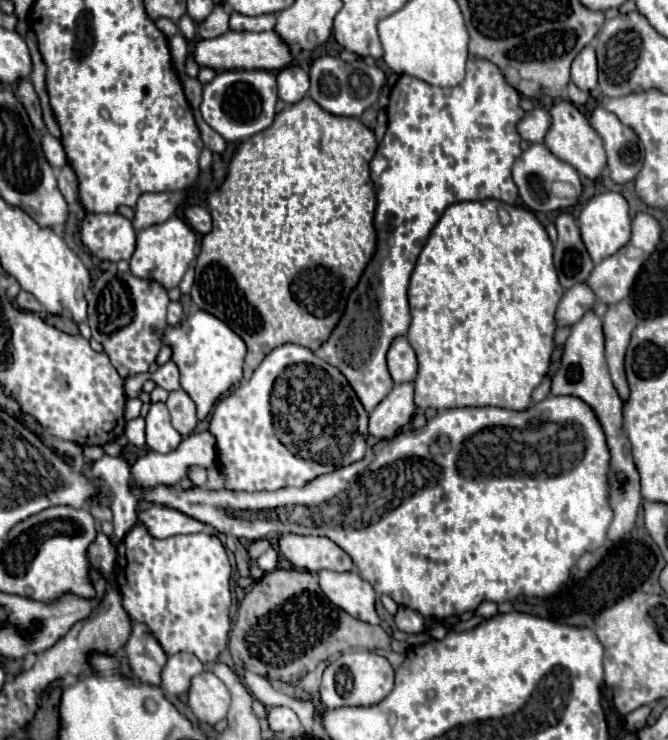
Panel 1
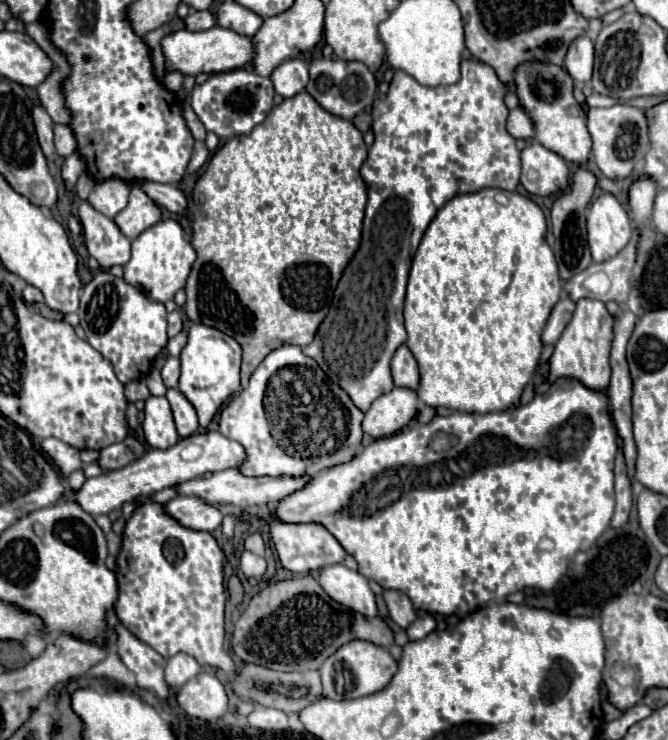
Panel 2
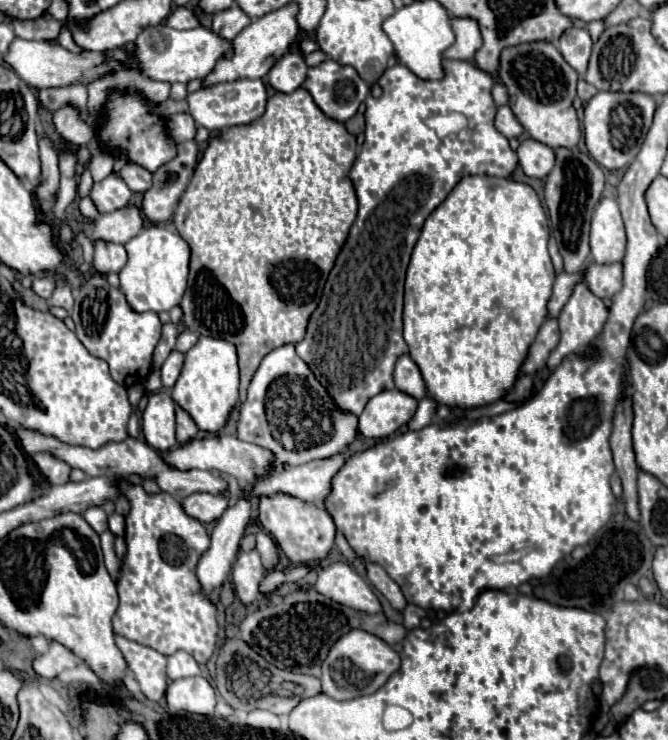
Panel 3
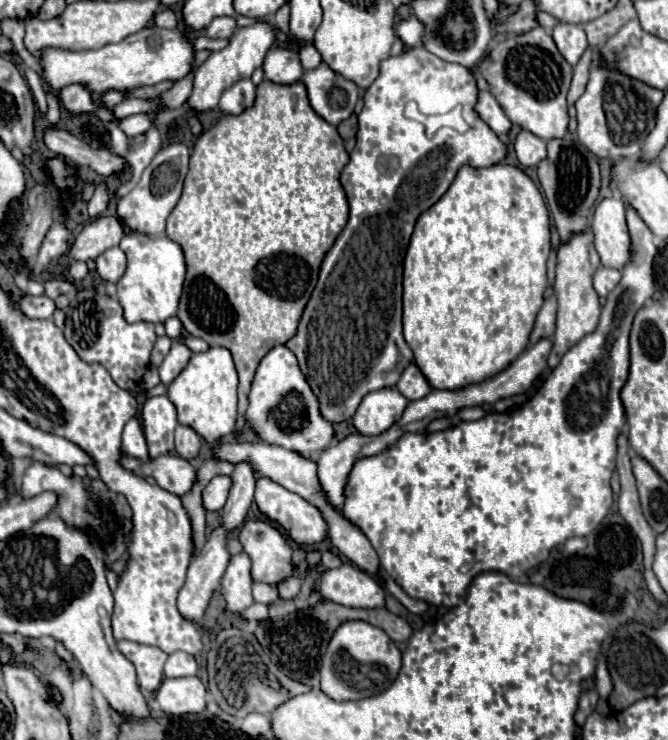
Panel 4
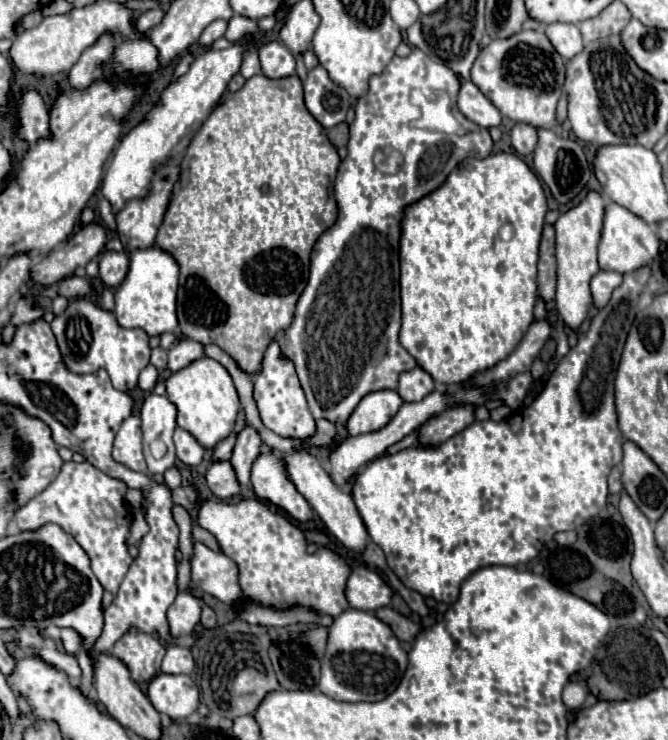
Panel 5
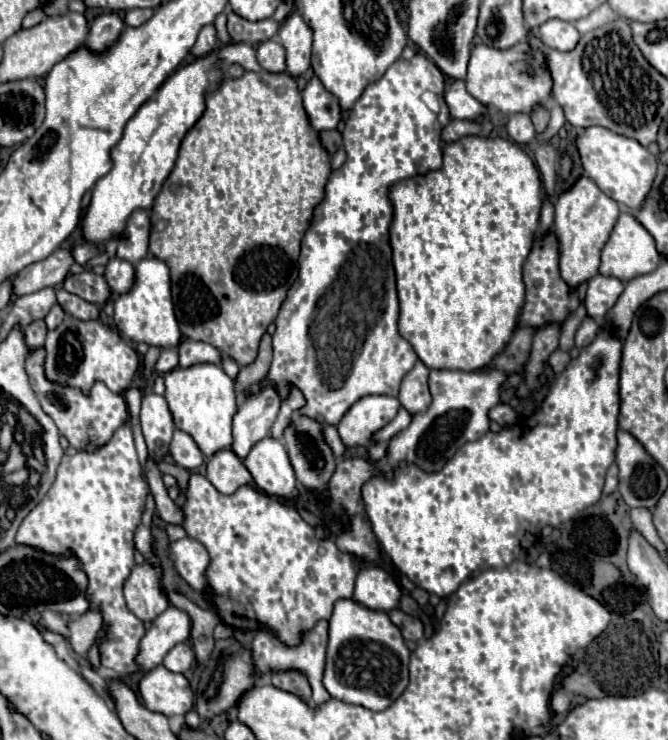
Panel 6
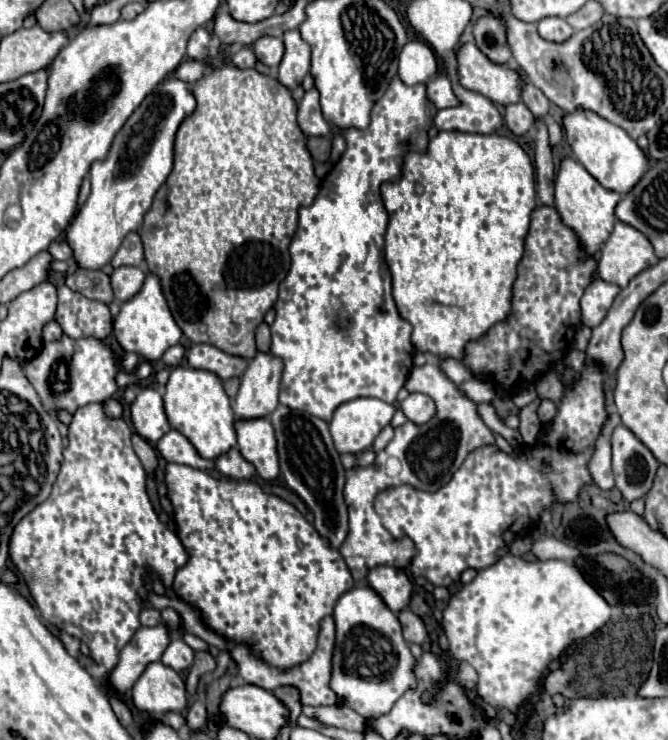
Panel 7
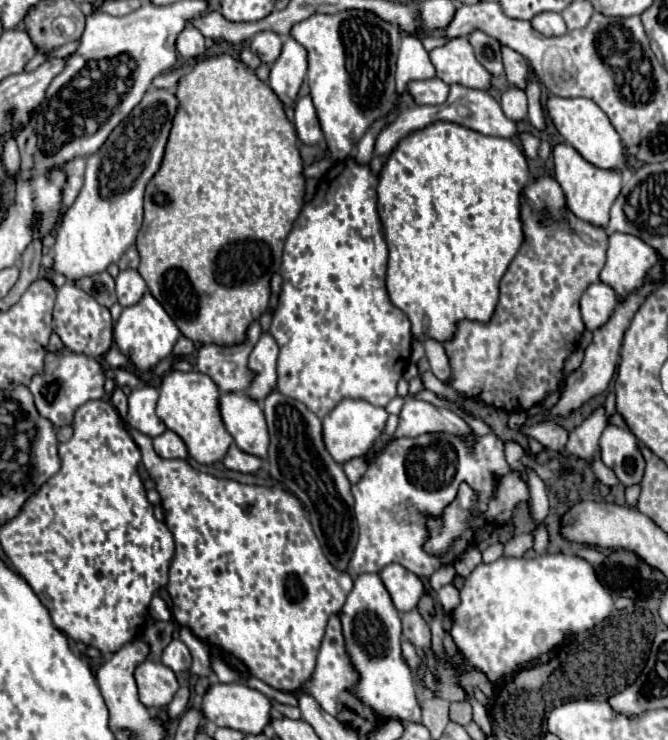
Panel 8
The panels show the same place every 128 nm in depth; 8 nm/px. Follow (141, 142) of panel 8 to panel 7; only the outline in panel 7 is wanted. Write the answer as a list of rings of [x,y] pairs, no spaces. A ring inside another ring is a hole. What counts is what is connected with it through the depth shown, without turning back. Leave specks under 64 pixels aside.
[[[174,76],[162,80],[150,96],[126,120],[104,162],[94,162],[90,168],[92,192],[86,204],[76,212],[66,230],[68,244],[74,248],[74,258],[80,268],[98,270],[108,264],[120,248],[124,236],[140,228],[144,214],[150,210],[152,198],[166,182],[174,166],[174,140],[180,124],[196,108],[194,94],[184,80]]]

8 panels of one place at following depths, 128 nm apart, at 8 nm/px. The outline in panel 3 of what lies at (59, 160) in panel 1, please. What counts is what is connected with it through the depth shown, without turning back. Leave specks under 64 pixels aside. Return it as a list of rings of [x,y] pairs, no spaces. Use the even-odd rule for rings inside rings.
[[[66,106],[54,114],[54,126],[56,126],[56,132],[60,134],[60,138],[72,148],[86,146],[94,136],[94,130],[86,122],[78,120],[76,110],[70,106]]]

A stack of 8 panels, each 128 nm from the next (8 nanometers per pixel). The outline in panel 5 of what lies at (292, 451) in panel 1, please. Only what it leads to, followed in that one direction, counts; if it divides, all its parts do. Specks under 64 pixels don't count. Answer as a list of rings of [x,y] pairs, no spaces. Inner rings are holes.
[[[277,340],[268,346],[260,372],[254,378],[254,402],[258,406],[264,426],[270,428],[274,434],[278,434],[282,438],[298,438],[298,440],[308,440],[316,434],[316,420],[312,418],[312,414],[308,410],[306,394],[296,376],[294,362],[282,354]]]

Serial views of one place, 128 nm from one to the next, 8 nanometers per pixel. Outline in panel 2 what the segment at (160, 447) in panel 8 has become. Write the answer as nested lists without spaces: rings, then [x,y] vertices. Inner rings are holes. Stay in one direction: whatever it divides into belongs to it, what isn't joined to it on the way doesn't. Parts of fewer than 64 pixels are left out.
[[[170,388],[166,398],[170,402],[170,408],[172,408],[172,414],[174,414],[174,422],[176,422],[176,430],[180,434],[180,438],[192,436],[198,430],[198,416],[196,416],[194,406],[176,388]]]

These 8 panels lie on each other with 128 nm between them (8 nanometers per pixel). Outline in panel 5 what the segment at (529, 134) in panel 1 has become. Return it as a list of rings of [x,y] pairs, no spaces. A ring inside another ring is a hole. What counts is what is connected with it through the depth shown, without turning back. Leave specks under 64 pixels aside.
[[[472,82],[462,84],[460,94],[458,94],[458,108],[468,120],[472,120],[484,128],[502,124],[502,116],[500,116],[498,108]]]

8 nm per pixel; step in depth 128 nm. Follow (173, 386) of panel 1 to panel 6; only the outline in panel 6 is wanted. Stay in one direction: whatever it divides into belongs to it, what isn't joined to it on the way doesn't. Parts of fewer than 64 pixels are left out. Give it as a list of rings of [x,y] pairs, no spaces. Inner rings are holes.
[[[182,340],[178,344],[178,366],[180,368],[188,368],[194,364],[202,364],[202,362],[212,362],[212,364],[220,364],[220,352],[206,344],[206,342],[196,342],[196,340]]]

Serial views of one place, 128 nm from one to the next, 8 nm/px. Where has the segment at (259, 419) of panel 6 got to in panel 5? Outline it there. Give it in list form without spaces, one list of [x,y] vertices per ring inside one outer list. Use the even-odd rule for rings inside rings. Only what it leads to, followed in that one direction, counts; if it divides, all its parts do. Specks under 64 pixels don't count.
[[[248,426],[244,428],[240,434],[238,434],[238,440],[236,440],[236,448],[232,452],[232,468],[236,472],[236,478],[238,478],[238,484],[242,488],[246,488],[250,484],[250,470],[252,470],[252,464],[254,460],[260,456],[260,446],[262,446],[262,440],[258,436],[258,432]]]

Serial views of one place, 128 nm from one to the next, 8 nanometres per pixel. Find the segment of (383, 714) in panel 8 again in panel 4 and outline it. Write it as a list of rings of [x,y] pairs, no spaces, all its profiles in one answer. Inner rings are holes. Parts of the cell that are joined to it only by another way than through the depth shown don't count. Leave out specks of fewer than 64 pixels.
[[[352,620],[342,624],[334,632],[324,662],[322,662],[322,692],[332,700],[360,700],[384,692],[400,670],[400,650],[396,644],[372,624],[362,620]]]

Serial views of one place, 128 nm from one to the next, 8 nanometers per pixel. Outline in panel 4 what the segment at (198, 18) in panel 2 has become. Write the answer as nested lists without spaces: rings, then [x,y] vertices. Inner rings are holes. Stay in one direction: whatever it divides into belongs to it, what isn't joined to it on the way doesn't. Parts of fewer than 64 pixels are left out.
[[[162,8],[162,10],[154,16],[154,22],[156,22],[160,28],[178,28],[178,18],[176,18],[176,14],[174,14],[170,8]]]

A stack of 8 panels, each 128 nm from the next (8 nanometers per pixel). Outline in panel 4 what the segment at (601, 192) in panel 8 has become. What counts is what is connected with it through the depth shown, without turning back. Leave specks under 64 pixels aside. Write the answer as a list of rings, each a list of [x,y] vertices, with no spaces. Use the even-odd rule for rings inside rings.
[[[584,232],[582,236],[574,236],[570,244],[560,244],[558,250],[558,264],[556,264],[556,282],[554,292],[558,298],[558,318],[556,318],[556,332],[554,332],[554,348],[548,358],[548,366],[556,368],[560,358],[586,334],[592,334],[600,320],[600,300],[596,290],[592,288],[592,276],[600,266],[600,258],[592,244],[592,234]]]

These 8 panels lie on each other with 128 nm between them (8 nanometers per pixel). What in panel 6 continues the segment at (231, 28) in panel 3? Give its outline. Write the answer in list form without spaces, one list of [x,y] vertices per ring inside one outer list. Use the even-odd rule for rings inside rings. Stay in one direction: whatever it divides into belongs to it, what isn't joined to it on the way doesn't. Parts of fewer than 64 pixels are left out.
[[[208,24],[208,26],[204,26],[200,30],[198,40],[196,40],[194,48],[192,48],[192,54],[196,58],[200,58],[200,56],[210,54],[212,50],[216,50],[216,28],[214,28],[214,24]]]

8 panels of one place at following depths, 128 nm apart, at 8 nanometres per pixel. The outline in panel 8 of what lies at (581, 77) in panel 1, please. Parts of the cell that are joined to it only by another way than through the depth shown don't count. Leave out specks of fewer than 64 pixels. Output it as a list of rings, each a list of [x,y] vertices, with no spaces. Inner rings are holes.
[[[542,12],[542,16],[534,16],[532,26],[544,36],[562,36],[568,32],[562,16],[556,12]]]

